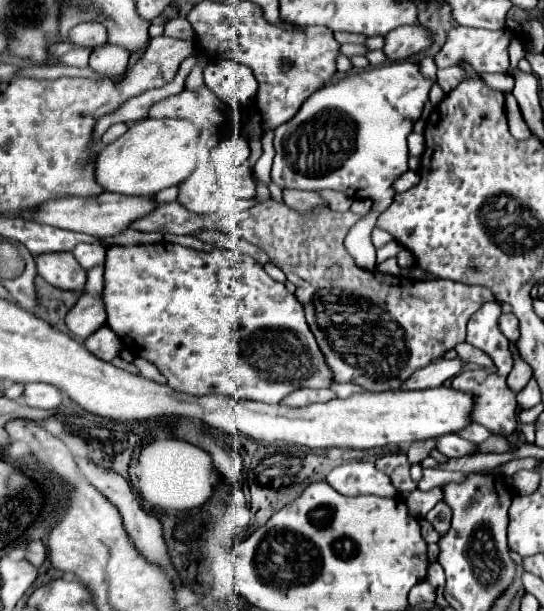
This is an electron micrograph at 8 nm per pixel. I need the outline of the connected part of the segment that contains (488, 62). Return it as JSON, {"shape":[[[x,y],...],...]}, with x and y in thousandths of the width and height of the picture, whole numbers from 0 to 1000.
{"shape":[[[851,43],[833,46],[822,56],[822,69],[814,72],[814,79],[800,88],[800,105],[803,111],[825,111],[825,108],[840,108],[840,105],[862,105],[869,108],[873,118],[932,118],[936,111],[936,88],[932,88],[932,72],[939,62],[956,61],[954,54],[925,46],[914,51],[892,47],[875,47]]]}

